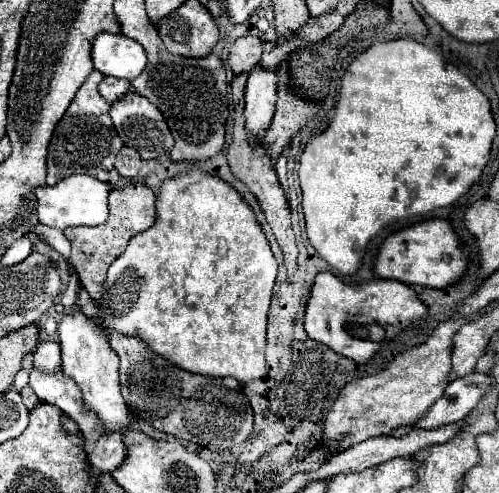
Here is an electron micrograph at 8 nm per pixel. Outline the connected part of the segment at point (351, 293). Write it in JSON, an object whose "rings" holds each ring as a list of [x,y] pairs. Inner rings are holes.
{"rings":[[[321,271],[315,275],[309,301],[305,307],[305,333],[309,339],[327,345],[331,351],[349,357],[357,363],[367,363],[377,351],[379,343],[371,343],[367,339],[359,339],[351,335],[351,323],[367,325],[375,323],[385,329],[387,339],[393,339],[401,329],[421,321],[427,315],[427,305],[419,301],[415,291],[399,281],[389,279],[371,279],[363,283],[343,283],[331,271]]]}

